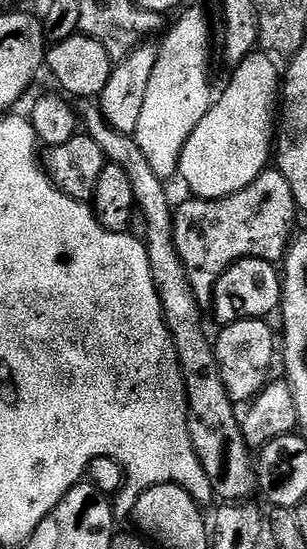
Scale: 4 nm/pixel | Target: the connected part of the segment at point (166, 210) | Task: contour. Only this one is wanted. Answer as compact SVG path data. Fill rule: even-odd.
M95 98L81 100L78 112L85 132L100 145L105 158L120 165L128 173L129 180L132 181L135 204L141 215L144 215L144 242L149 253L149 263L152 265L154 284L158 289L162 312L170 336L174 339L174 348L186 382L186 403L190 407L188 429L196 457L200 464L204 465L204 473L208 473L214 494L219 500L237 500L238 491L243 491L246 494L243 496L250 497L259 486L256 463L253 458L244 460L243 471L236 464L230 463L234 459L230 451L246 451L248 446L242 432L239 412L234 412L235 400L224 385L224 377L216 361L212 335L206 332L206 323L202 320L203 304L192 289L187 270L184 269L179 251L175 247L174 205L173 202L170 203L167 184L154 173L135 136L118 132L110 126L101 104ZM229 435L234 435L234 439L229 439Z

